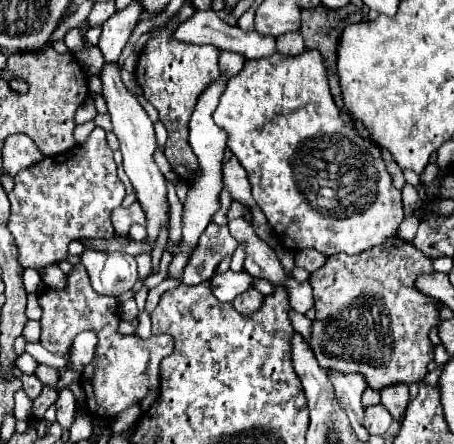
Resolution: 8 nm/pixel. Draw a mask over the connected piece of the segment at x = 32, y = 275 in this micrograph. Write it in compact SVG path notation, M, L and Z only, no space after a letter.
M24 268L24 286L26 286L26 292L36 292L36 286L34 282L38 282L38 270L34 268Z

